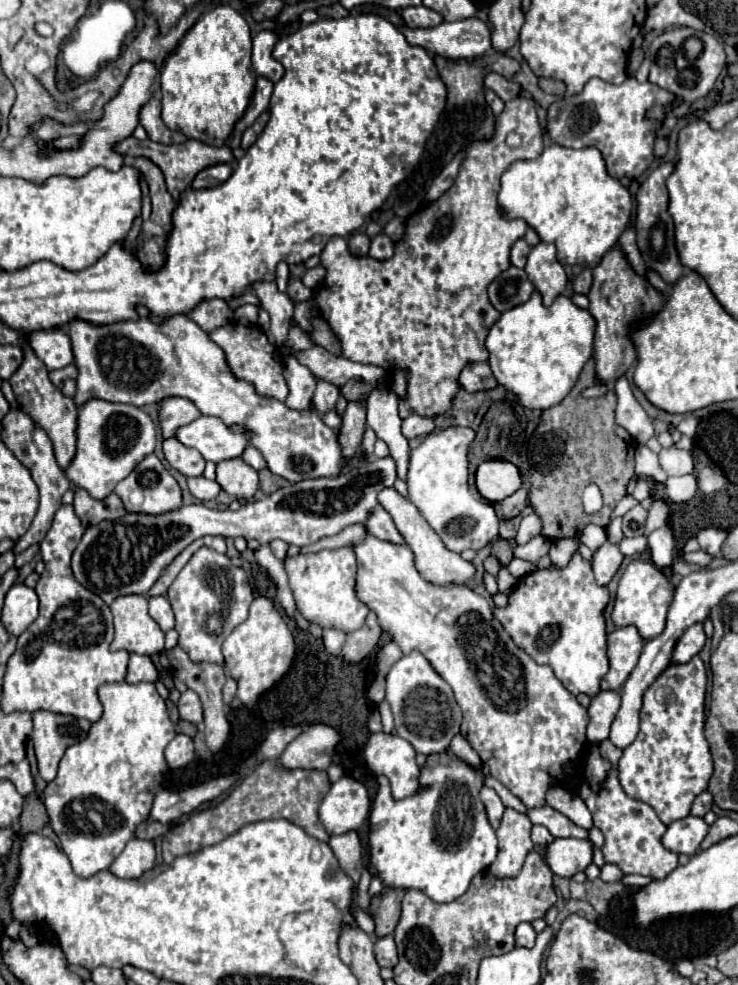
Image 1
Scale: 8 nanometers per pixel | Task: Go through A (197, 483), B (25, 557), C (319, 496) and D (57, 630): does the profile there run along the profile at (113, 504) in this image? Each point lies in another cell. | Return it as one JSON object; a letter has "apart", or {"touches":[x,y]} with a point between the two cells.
{"A":"apart","B":"apart","C":{"touches":[106,520]},"D":{"touches":[77,517]}}

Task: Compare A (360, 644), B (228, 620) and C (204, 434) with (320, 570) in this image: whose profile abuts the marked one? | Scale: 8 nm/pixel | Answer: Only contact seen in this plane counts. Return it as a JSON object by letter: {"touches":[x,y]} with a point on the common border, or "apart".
{"A":{"touches":[361,625]},"B":"apart","C":"apart"}

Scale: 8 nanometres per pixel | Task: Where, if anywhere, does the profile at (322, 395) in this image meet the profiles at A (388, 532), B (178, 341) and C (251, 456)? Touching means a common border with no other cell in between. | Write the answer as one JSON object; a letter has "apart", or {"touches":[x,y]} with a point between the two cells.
{"A":"apart","B":{"touches":[316,412]},"C":"apart"}

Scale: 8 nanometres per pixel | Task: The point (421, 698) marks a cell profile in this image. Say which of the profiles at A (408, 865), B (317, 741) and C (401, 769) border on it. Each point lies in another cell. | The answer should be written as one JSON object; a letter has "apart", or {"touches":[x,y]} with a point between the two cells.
{"A":{"touches":[438,752]},"B":"apart","C":{"touches":[406,740]}}

